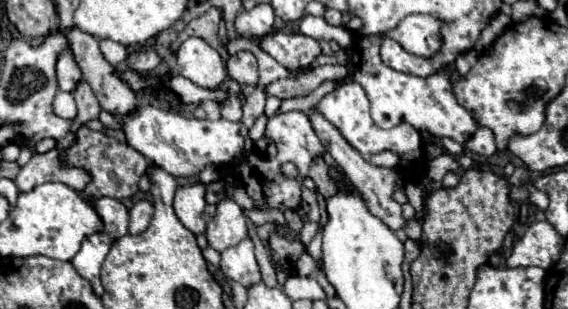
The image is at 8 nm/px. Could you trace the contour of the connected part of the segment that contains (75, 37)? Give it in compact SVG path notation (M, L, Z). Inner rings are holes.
M76 27L68 29L64 35L66 35L66 39L68 39L68 51L74 55L74 61L76 61L76 65L80 67L84 81L92 87L92 91L94 91L100 107L102 107L104 111L110 111L112 115L130 113L130 111L138 105L136 93L130 89L128 83L124 83L124 81L120 79L120 75L116 73L116 69L102 57L100 47L98 47L98 39L94 39L92 35L82 33L82 31L76 29Z

